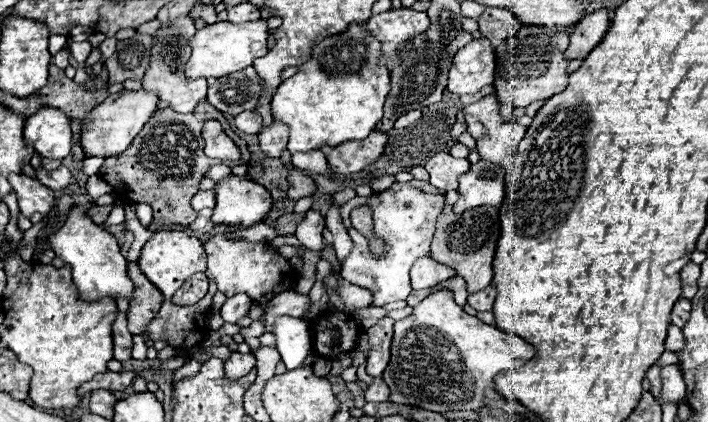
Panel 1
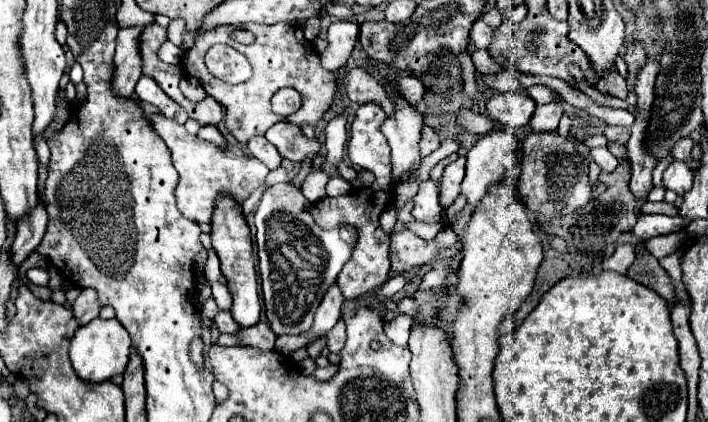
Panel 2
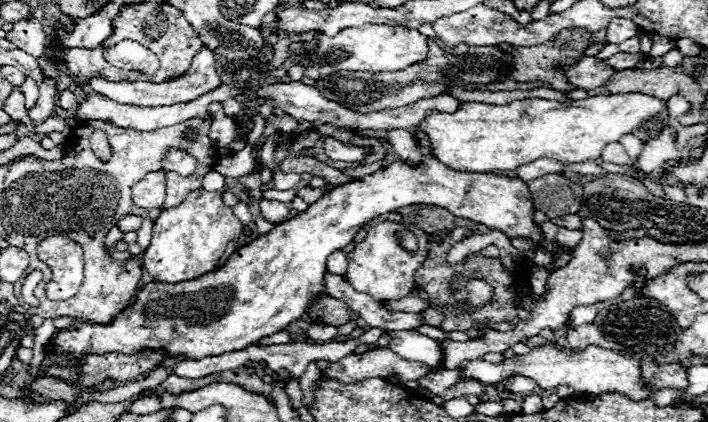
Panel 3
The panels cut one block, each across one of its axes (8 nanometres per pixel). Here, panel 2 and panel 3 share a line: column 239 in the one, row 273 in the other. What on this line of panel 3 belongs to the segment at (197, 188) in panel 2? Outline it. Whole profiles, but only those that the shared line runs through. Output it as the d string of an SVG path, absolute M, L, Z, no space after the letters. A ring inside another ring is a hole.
M190 192L182 204L162 210L152 226L152 242L142 254L142 268L158 282L184 282L218 266L230 240L242 234L242 222L222 202L222 192Z

